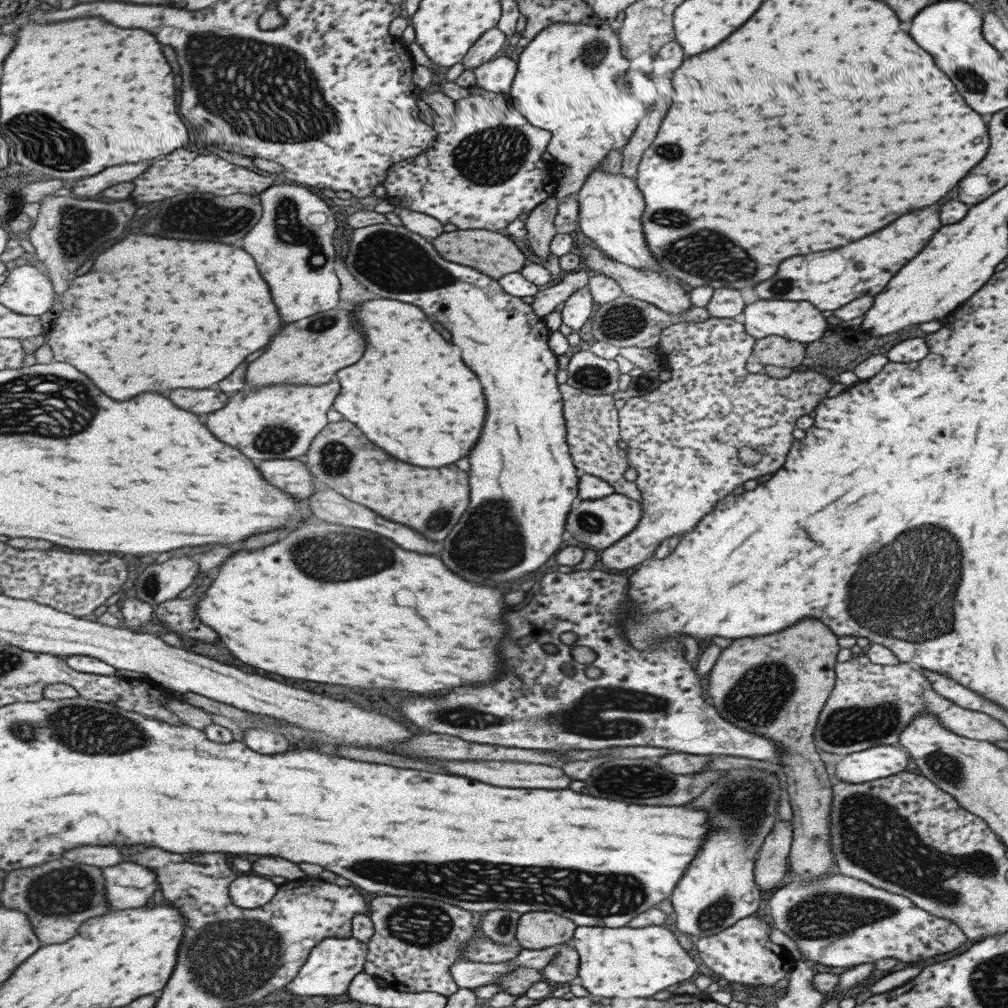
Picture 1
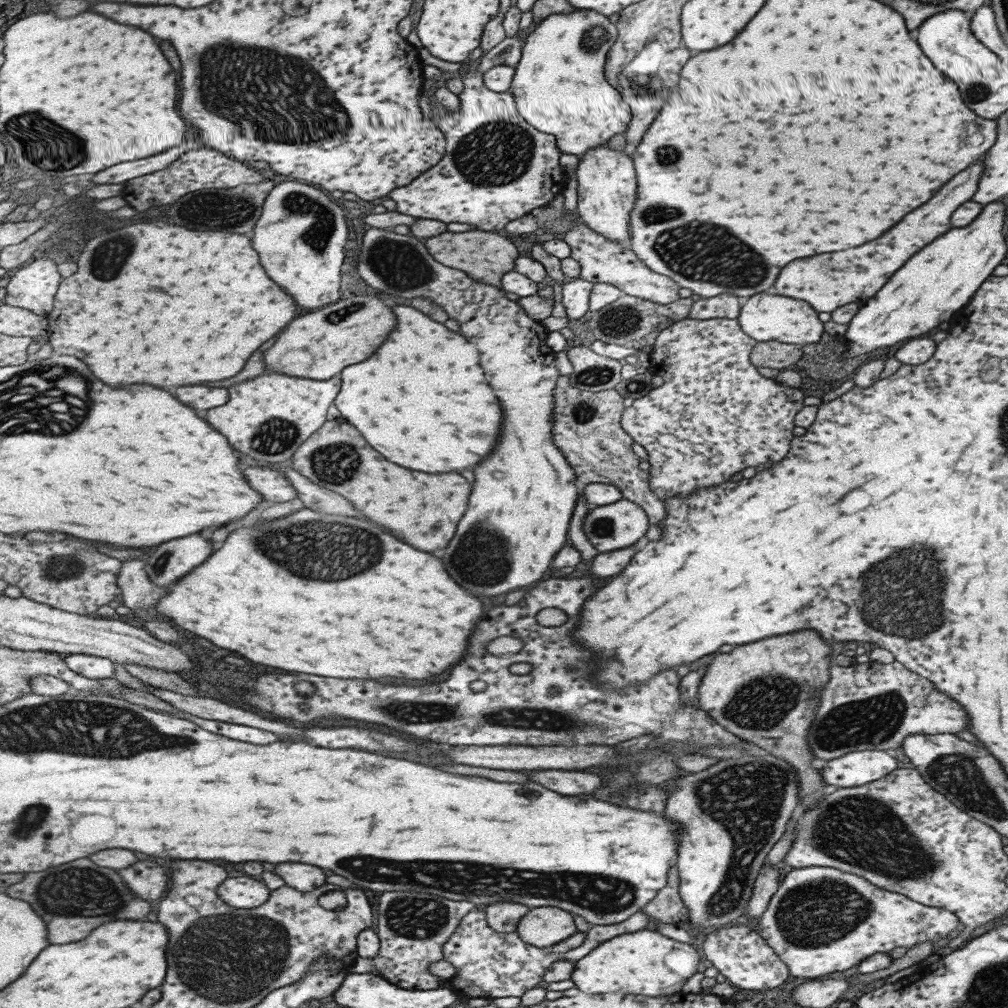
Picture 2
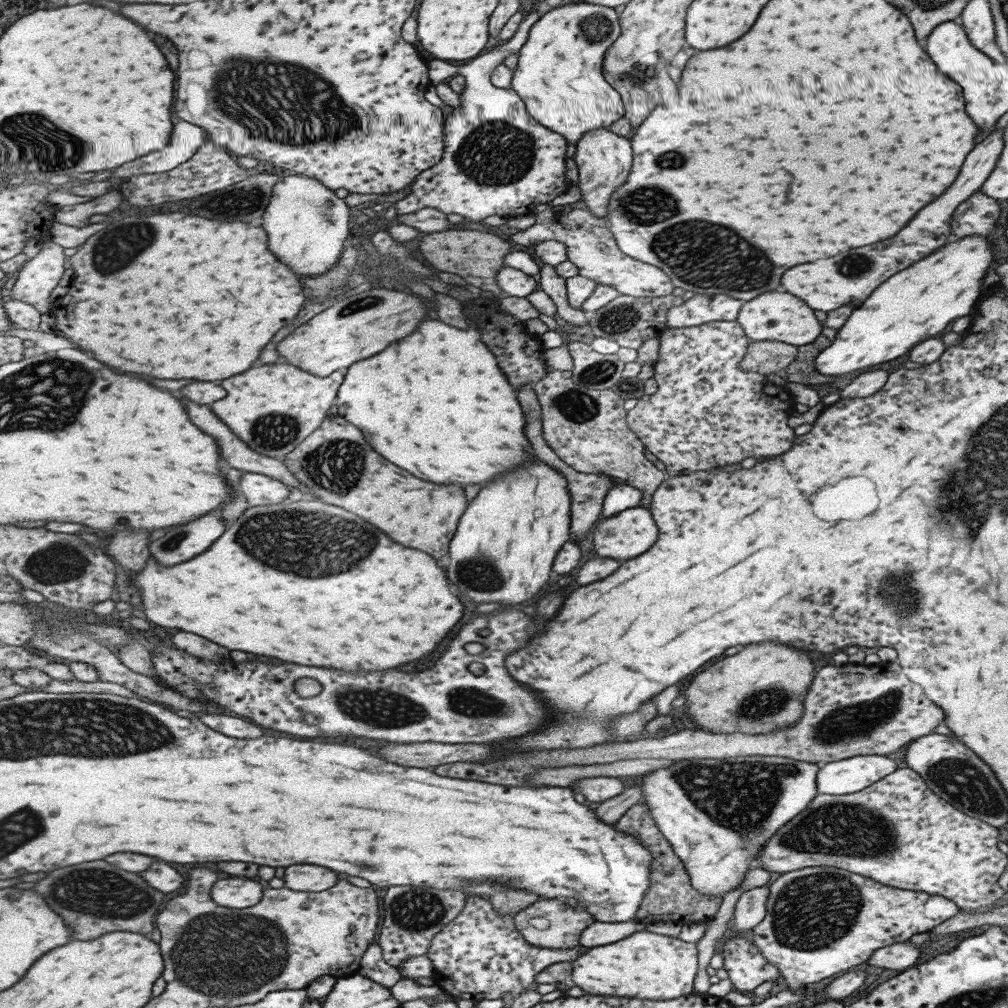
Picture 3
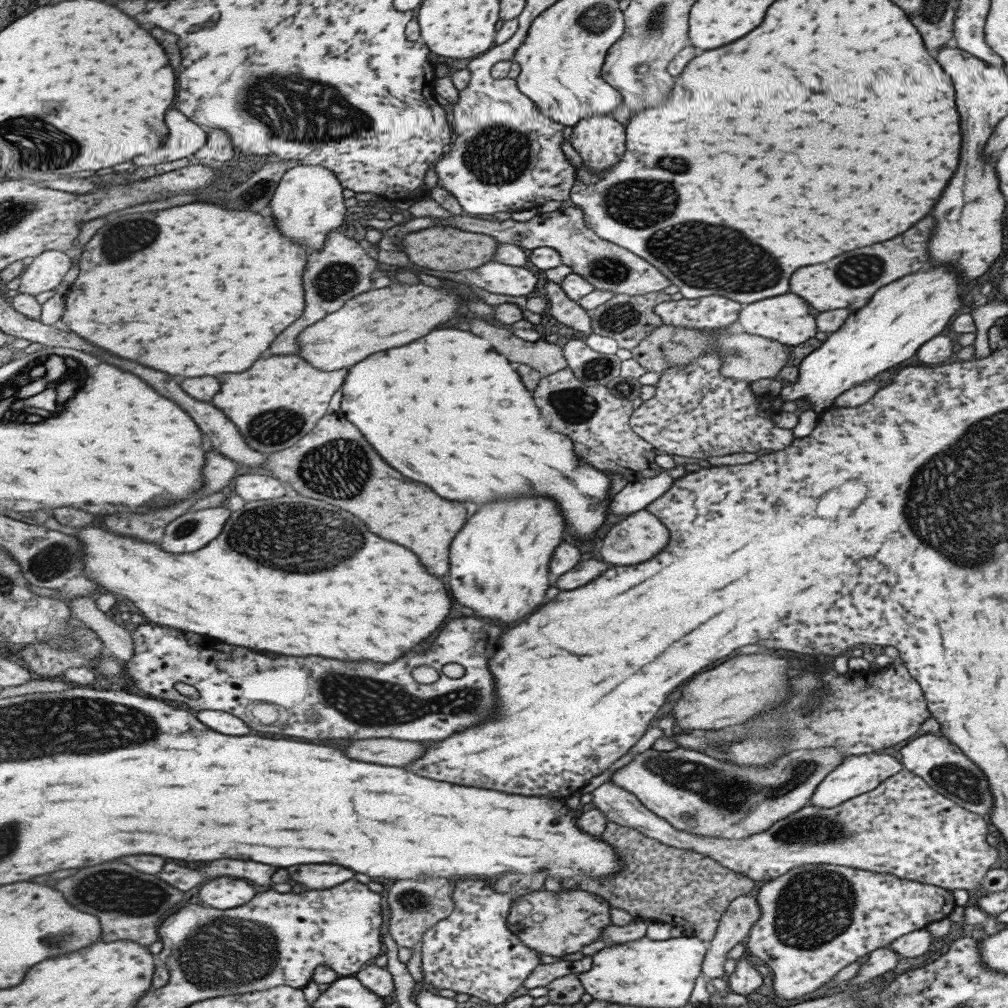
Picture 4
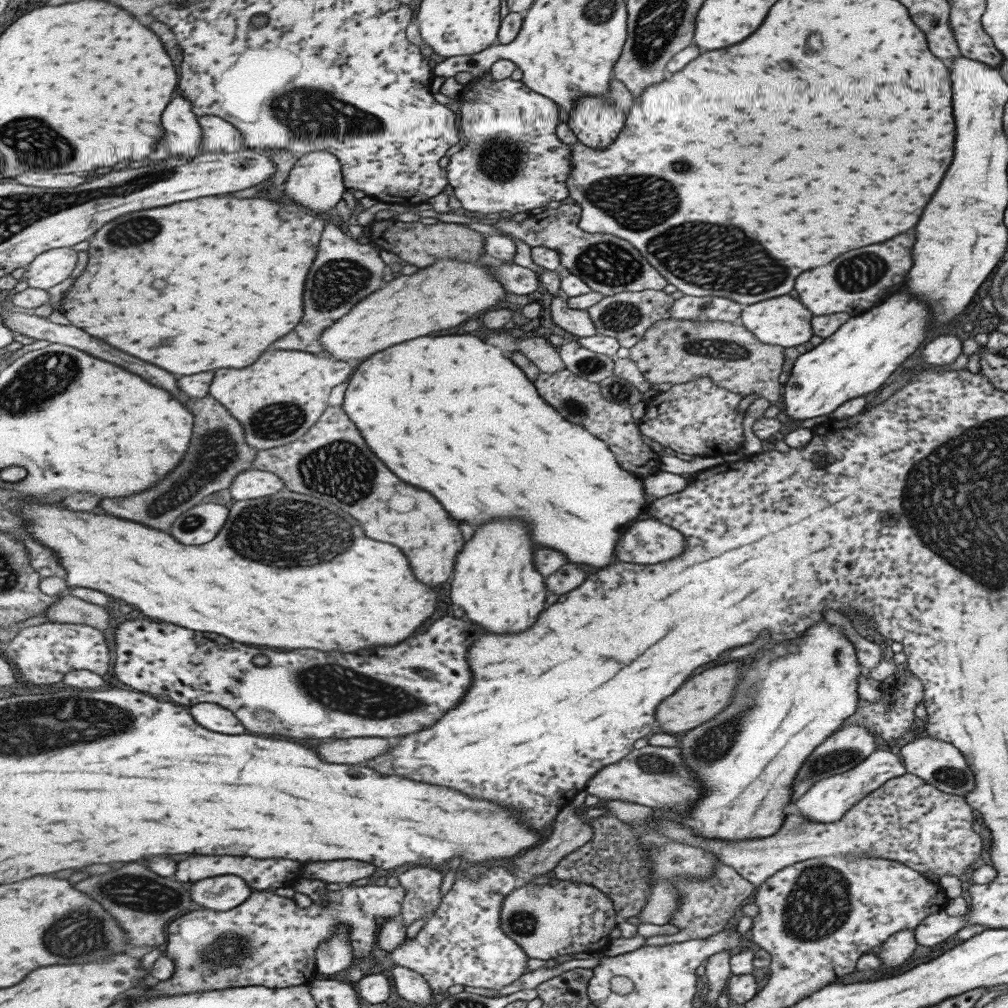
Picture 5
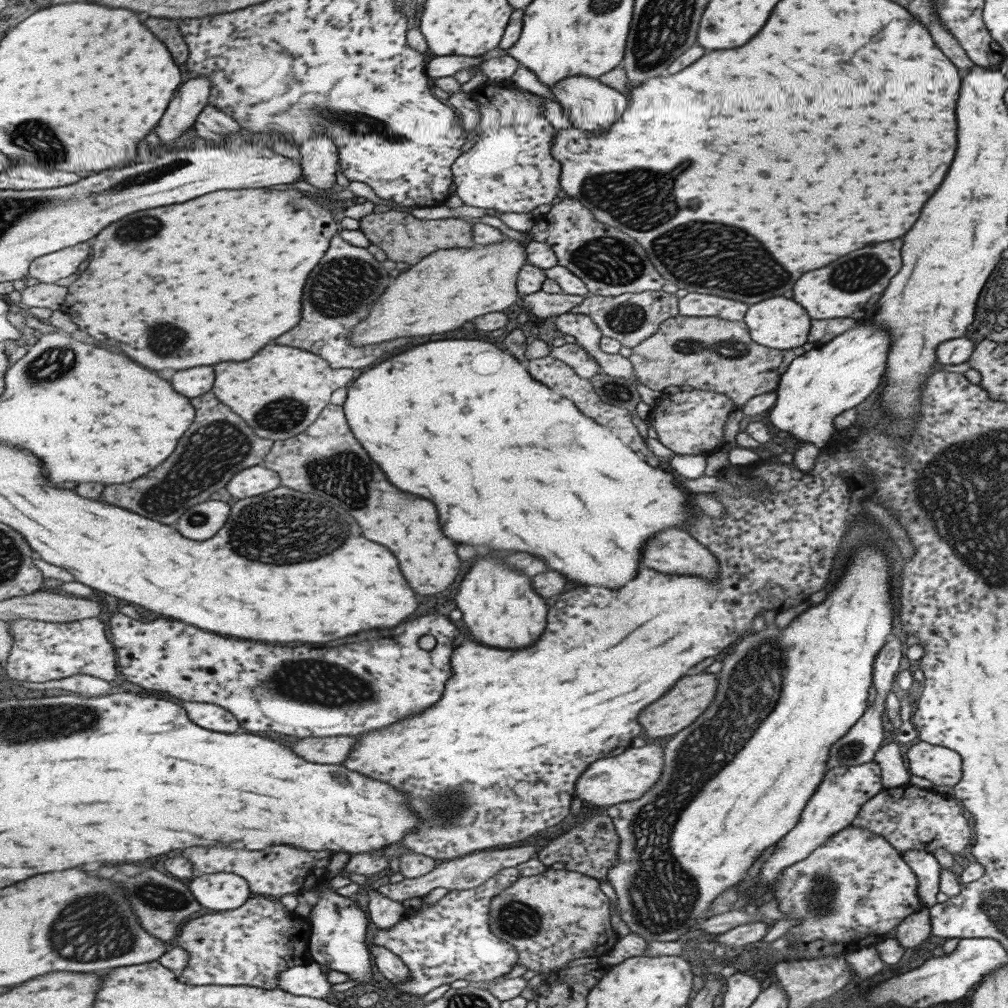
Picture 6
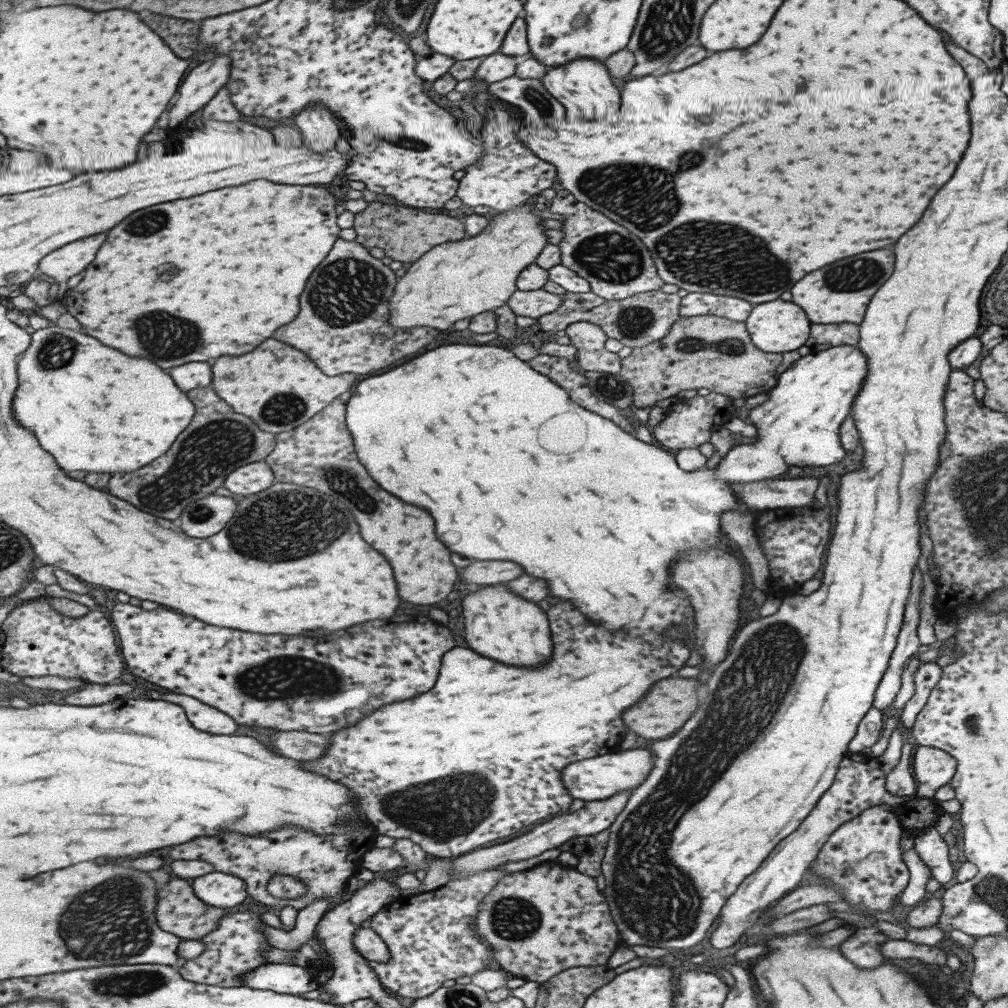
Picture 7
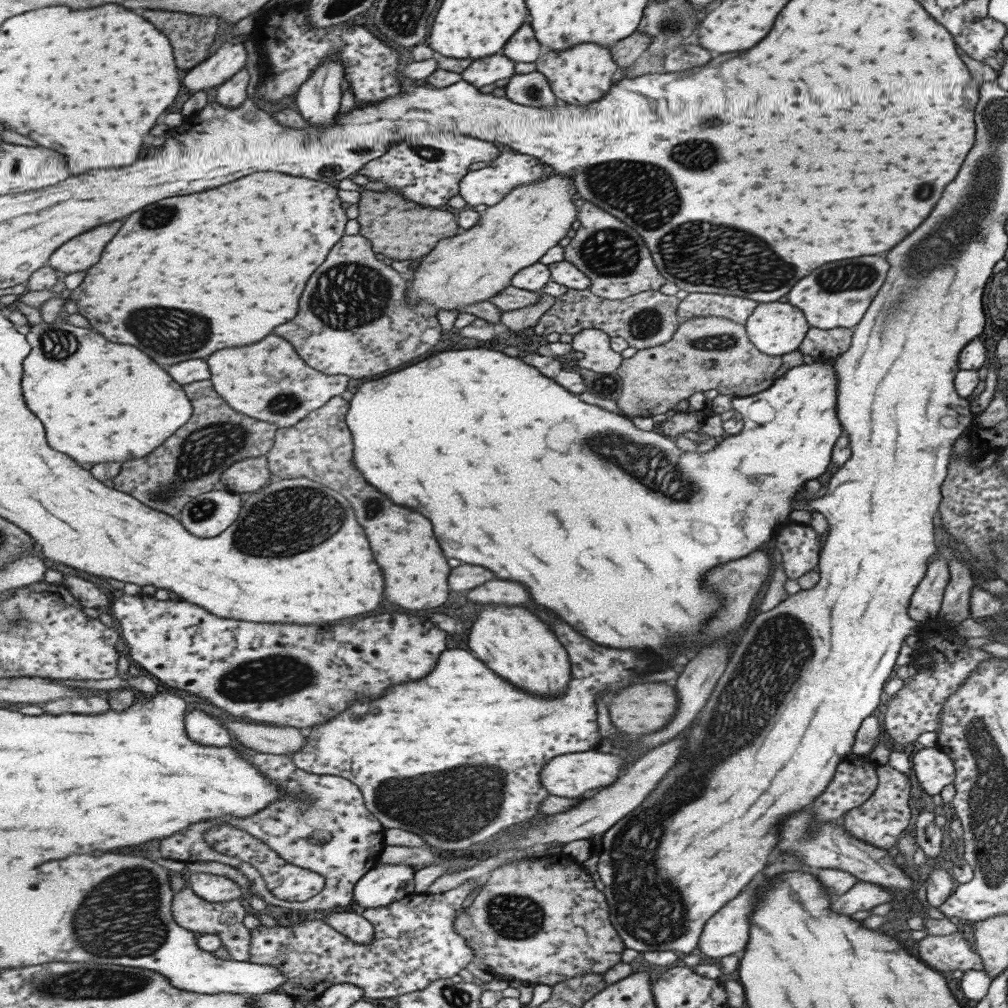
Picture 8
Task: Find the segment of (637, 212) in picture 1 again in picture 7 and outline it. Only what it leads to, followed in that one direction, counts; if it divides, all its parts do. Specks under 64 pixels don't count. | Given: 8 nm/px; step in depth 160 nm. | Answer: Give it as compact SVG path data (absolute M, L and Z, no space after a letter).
M581 57L561 67L550 68L542 79L545 88L566 106L568 118L602 119L613 112L619 112L622 105L622 92L615 86L607 64Z

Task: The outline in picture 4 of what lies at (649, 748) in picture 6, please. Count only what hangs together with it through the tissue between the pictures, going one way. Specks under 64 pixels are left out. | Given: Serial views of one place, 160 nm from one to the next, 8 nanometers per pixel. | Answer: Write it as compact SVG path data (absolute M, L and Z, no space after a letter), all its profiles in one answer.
M823 747L815 749L813 751L799 750L799 751L789 751L783 753L778 759L774 760L772 765L767 765L765 768L763 765L753 766L741 765L730 763L729 761L722 761L718 759L717 756L706 755L705 753L695 752L693 750L684 750L681 748L676 748L669 752L659 752L657 750L652 750L651 748L639 753L635 758L627 765L621 767L615 773L613 773L609 781L613 781L615 784L622 786L625 790L632 792L635 796L639 797L639 800L647 807L652 809L657 816L664 817L673 828L677 830L682 830L683 832L692 832L697 836L715 836L717 838L733 838L741 839L746 836L751 836L752 834L757 834L758 832L763 832L766 828L769 828L777 820L785 818L790 814L793 814L796 810L803 808L808 804L815 787L823 780L823 777L832 771L845 757L839 749L835 747Z

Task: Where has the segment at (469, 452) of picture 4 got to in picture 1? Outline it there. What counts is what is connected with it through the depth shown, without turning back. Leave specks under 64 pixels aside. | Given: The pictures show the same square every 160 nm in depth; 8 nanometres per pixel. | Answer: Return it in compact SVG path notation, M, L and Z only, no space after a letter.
M379 298L357 306L353 316L357 316L357 324L365 332L369 348L365 350L361 362L337 374L343 390L333 408L339 410L349 422L357 424L365 436L369 436L369 440L403 462L439 468L469 456L481 438L487 416L487 400L479 376L463 362L461 348L447 342L433 328L425 312L413 304Z

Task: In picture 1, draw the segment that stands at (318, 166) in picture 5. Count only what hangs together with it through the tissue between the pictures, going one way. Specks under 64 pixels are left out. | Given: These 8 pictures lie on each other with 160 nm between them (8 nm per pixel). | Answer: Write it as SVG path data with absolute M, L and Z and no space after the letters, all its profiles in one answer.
M293 183L291 185L273 185L260 194L264 208L263 218L259 224L245 236L243 248L253 252L257 264L261 264L261 272L265 272L265 280L273 288L273 300L277 300L277 308L281 308L283 322L297 322L304 318L335 308L339 304L339 278L335 274L335 232L339 228L333 210L307 186Z

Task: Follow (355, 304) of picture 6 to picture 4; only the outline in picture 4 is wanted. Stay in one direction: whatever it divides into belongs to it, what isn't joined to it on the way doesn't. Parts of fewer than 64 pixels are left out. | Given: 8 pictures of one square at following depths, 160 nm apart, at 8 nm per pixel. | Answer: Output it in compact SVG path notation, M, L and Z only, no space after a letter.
M337 230L332 232L326 240L325 248L317 250L309 258L309 270L305 276L305 290L307 290L307 310L293 328L287 328L279 338L273 348L269 348L273 354L295 354L299 352L297 348L297 336L305 332L307 326L323 320L327 314L333 314L341 310L347 300L355 298L363 292L367 292L373 286L371 274L379 268L379 258L371 258L369 252L359 244L353 237L345 236L345 233Z

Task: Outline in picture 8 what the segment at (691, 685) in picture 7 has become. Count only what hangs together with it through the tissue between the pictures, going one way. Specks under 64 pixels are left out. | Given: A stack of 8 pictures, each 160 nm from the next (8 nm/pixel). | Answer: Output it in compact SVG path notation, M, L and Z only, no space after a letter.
M661 682L635 684L635 686L629 686L623 692L619 692L611 700L609 708L611 708L611 718L619 730L629 734L651 734L661 730L663 726L667 726L667 722L671 720L675 708L677 708L677 698L675 698L675 690Z

